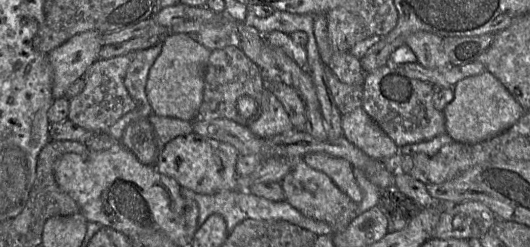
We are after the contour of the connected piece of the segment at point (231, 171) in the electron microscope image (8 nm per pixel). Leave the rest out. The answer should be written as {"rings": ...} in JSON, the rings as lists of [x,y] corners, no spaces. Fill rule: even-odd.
{"rings":[[[192,132],[169,141],[160,150],[154,167],[159,173],[174,179],[181,187],[199,194],[215,194],[240,188],[241,180],[236,175],[239,156],[232,145]]]}

